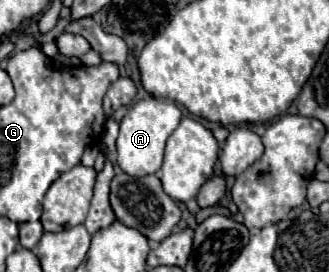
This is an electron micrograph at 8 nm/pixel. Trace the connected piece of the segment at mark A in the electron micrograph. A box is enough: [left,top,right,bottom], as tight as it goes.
[117,98,183,176]

